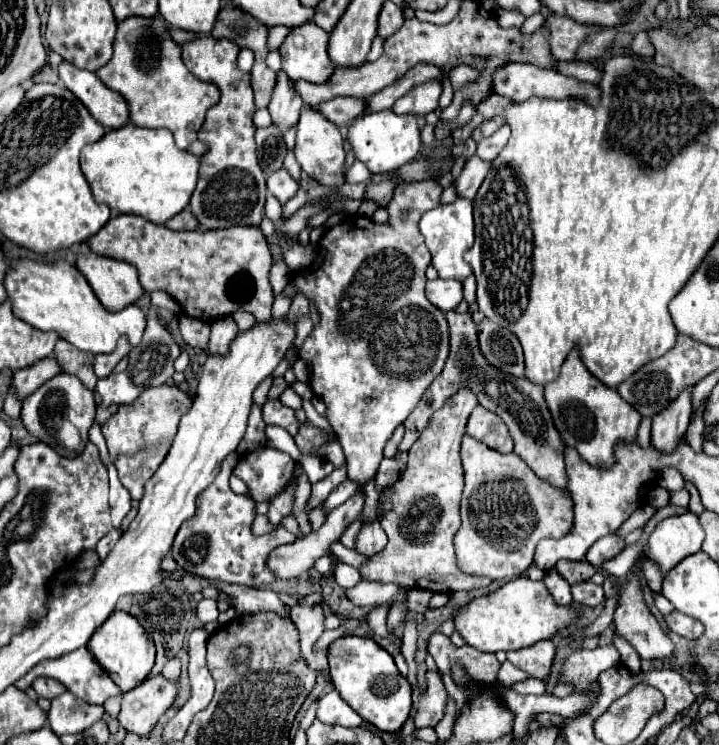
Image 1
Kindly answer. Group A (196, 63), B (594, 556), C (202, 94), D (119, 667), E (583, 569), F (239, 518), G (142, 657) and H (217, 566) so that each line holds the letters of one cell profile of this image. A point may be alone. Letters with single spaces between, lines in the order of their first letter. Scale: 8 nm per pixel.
A
B
C
D G
E
F H

